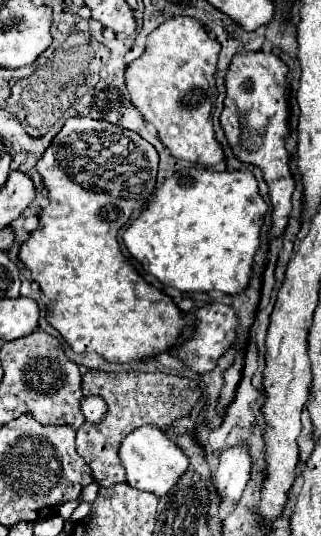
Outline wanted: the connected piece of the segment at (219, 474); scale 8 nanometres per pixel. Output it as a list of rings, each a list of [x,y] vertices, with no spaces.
[[[237,446],[221,452],[219,456],[219,466],[213,472],[213,486],[223,502],[237,502],[245,490],[245,484],[249,480],[249,470],[251,470],[251,458],[247,448]]]

